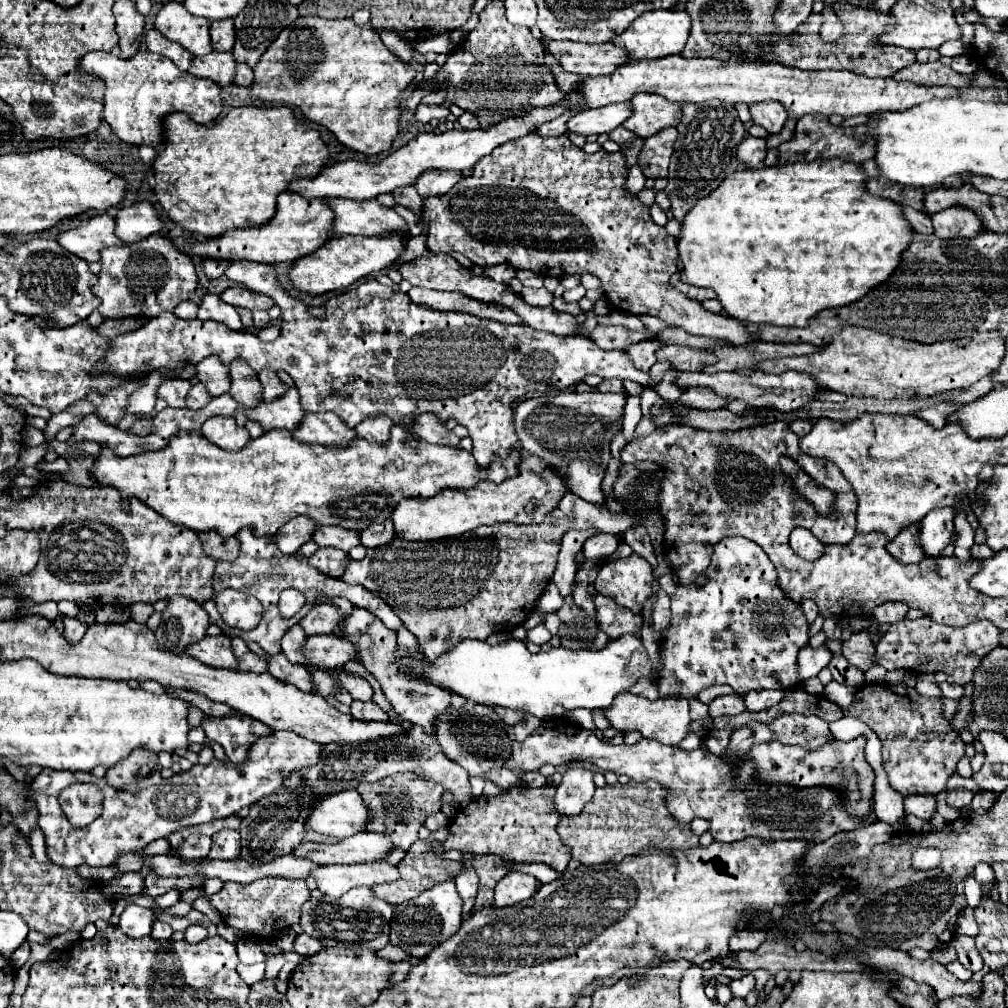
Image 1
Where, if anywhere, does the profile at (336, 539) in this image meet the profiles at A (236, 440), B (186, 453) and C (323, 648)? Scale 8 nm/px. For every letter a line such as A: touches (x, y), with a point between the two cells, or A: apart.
A: apart
B: touches (340, 527)
C: apart

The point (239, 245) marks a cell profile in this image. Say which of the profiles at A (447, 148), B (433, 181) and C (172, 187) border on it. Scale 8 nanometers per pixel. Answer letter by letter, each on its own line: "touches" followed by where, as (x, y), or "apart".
A: touches (304, 196)
B: apart
C: touches (248, 227)

